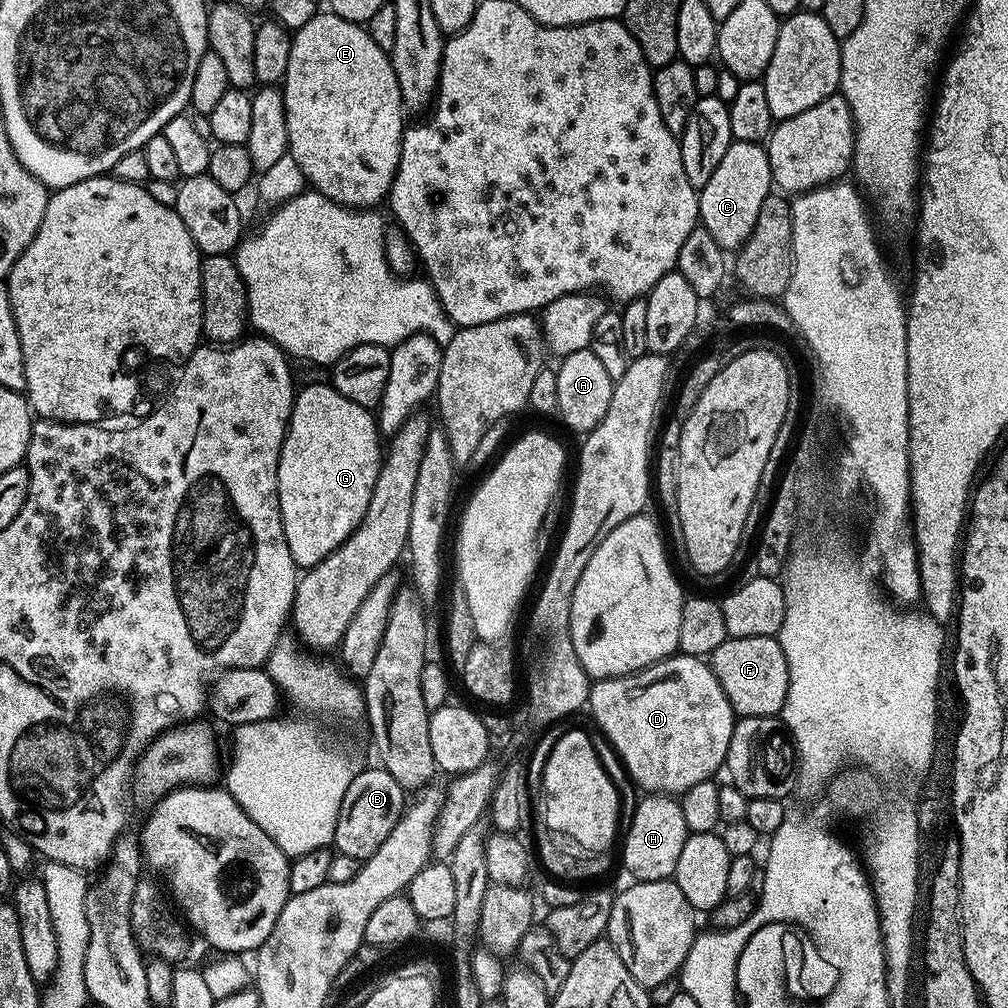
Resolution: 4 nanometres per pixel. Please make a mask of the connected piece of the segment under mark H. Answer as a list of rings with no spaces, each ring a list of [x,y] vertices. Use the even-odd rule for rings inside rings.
[[[648,794],[636,804],[628,833],[623,833],[624,868],[632,875],[633,881],[666,880],[675,877],[678,857],[682,846],[690,835],[686,820],[682,818],[679,799],[668,794]]]

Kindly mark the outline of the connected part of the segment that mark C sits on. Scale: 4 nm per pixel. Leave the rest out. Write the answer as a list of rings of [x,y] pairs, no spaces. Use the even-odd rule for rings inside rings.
[[[733,140],[726,154],[722,154],[722,162],[718,162],[714,174],[710,174],[710,182],[699,189],[699,223],[720,248],[739,250],[750,238],[754,222],[758,222],[758,210],[762,210],[762,202],[766,202],[773,188],[767,147],[764,144]]]

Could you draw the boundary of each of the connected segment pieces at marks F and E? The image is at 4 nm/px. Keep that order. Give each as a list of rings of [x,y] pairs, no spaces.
[[[776,636],[726,639],[712,652],[710,667],[737,717],[783,713],[788,693],[788,667]]]
[[[330,10],[321,11],[306,26],[295,29],[292,38],[292,49],[290,50],[290,62],[286,66],[286,74],[282,81],[282,91],[284,94],[284,105],[286,106],[286,130],[288,131],[288,151],[298,162],[302,170],[305,181],[315,191],[322,193],[326,198],[333,200],[334,203],[343,205],[351,210],[368,210],[380,199],[387,197],[392,190],[392,183],[396,177],[396,167],[400,165],[400,146],[404,139],[406,125],[404,116],[406,109],[400,103],[400,91],[398,90],[398,78],[394,74],[394,66],[389,53],[384,52],[370,38],[367,27],[363,24],[355,24],[346,18],[338,18]]]

